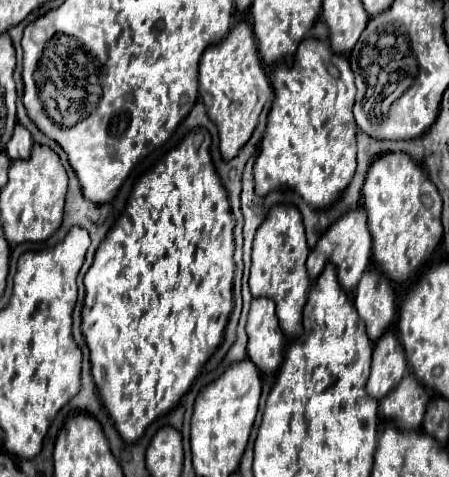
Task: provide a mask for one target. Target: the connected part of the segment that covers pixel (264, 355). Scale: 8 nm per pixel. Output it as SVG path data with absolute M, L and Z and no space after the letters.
M252 299L248 321L248 357L262 373L276 373L284 357L284 333L276 323L276 307L270 299Z

